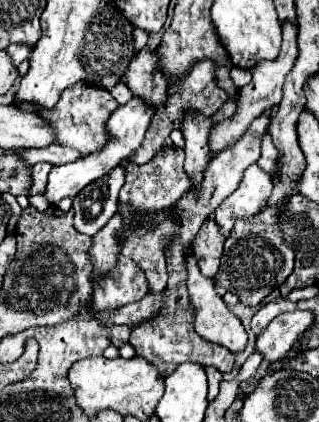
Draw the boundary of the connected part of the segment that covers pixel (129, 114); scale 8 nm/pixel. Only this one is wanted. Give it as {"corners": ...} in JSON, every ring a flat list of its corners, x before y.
{"corners":[[132,97,126,105,118,107,112,117,108,119,108,131,110,131,110,141,108,145,102,149,102,151,96,151,96,153,90,153,74,163,66,163,66,165,58,165,58,167,52,167,50,175,48,175,48,185,46,185,46,199,50,203,58,203,60,199,64,197,76,197,78,191,82,191,88,183,100,179,102,175,106,175,112,167,116,167,118,163,122,163,134,149,138,149,138,145,142,143,144,139,144,133,152,121,152,115,156,113,156,109,150,109,150,105,146,105,146,101,142,101,140,97]]}

